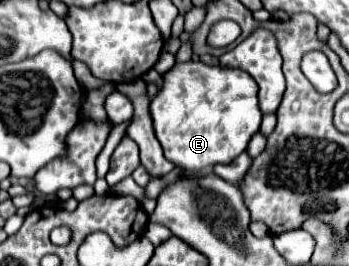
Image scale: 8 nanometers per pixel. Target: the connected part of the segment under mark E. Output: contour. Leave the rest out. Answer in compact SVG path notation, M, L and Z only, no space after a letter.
M200 60L178 62L162 74L162 88L150 102L150 116L164 156L182 170L194 174L214 164L230 164L260 128L258 84L242 70L208 66Z

